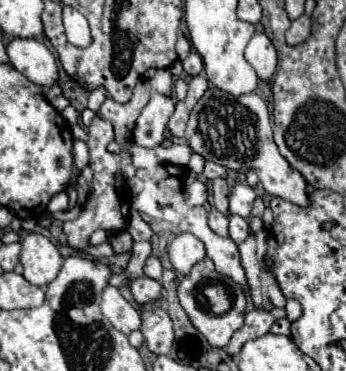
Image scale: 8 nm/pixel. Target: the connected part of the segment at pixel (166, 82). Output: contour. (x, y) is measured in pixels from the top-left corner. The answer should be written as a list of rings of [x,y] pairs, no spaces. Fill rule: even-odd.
[[[153,70],[149,74],[149,82],[153,84],[153,88],[163,94],[163,96],[170,96],[173,90],[173,76],[169,70]]]

